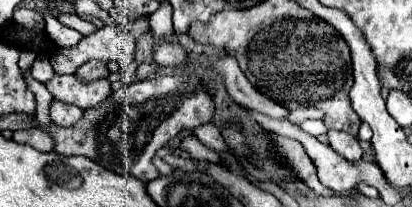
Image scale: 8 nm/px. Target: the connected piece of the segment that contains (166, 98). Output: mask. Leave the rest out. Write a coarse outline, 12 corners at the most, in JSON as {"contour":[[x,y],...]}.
{"contour":[[195,70],[153,76],[55,126],[45,84],[23,74],[61,156],[143,182],[151,158],[211,120]]}

